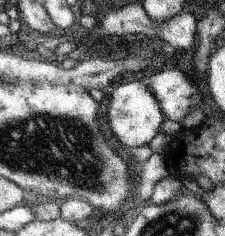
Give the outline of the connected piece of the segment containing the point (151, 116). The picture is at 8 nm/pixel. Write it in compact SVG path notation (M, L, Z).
M133 81L122 83L114 88L109 96L108 102L108 126L118 138L118 142L122 142L122 146L126 148L138 148L138 146L146 146L151 140L160 133L161 126L166 119L160 102L154 98L154 94L148 90L148 84L142 81Z

